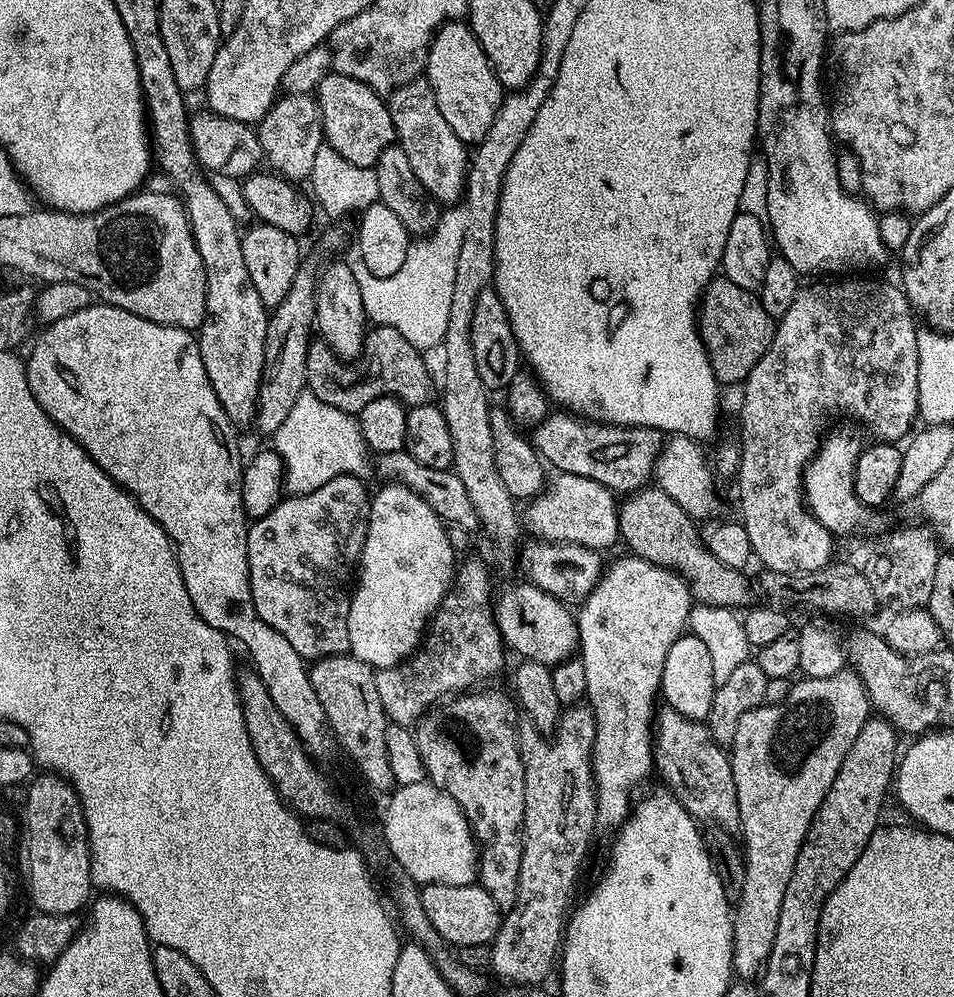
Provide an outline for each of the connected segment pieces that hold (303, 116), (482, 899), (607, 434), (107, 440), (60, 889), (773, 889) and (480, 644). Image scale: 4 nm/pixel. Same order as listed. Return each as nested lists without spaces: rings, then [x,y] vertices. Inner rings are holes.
[[[281,95],[270,111],[259,120],[258,131],[260,134],[260,145],[264,151],[267,163],[272,163],[274,166],[272,168],[280,176],[292,182],[299,182],[298,180],[307,181],[311,177],[314,170],[314,157],[316,157],[318,150],[326,142],[324,139],[324,126],[320,123],[320,107],[316,104],[315,95]]]
[[[479,883],[466,886],[446,886],[445,884],[425,884],[420,888],[422,906],[426,916],[443,940],[449,945],[460,948],[476,948],[479,944],[491,945],[496,939],[502,913],[500,907],[486,894]],[[457,944],[457,945],[456,945]],[[460,947],[460,948],[459,948]]]
[[[552,410],[531,429],[530,439],[532,447],[551,467],[556,467],[557,473],[578,474],[602,482],[613,493],[631,494],[653,479],[666,436],[656,428],[602,424],[568,410]]]
[[[93,302],[87,304],[82,310],[74,310],[74,314],[66,314],[66,318],[58,318],[58,322],[47,325],[44,333],[36,340],[32,353],[26,356],[26,367],[28,369],[28,385],[38,398],[38,406],[46,410],[46,414],[53,420],[61,430],[74,437],[93,460],[115,484],[119,484],[124,491],[132,495],[138,503],[144,507],[144,512],[150,514],[162,526],[164,533],[172,539],[172,546],[176,549],[176,557],[182,570],[182,578],[186,582],[186,594],[190,594],[190,602],[194,602],[194,610],[198,610],[200,617],[210,626],[214,626],[219,632],[227,634],[237,645],[244,644],[248,656],[252,659],[255,675],[266,686],[274,706],[298,734],[298,738],[304,744],[308,755],[317,762],[328,760],[332,756],[332,744],[334,748],[334,737],[328,726],[328,719],[318,702],[318,694],[314,694],[314,686],[308,677],[309,665],[303,656],[274,630],[274,626],[266,626],[262,618],[258,618],[258,610],[254,610],[252,591],[250,590],[250,578],[248,577],[248,526],[249,521],[242,502],[242,478],[245,461],[240,460],[240,444],[236,441],[237,429],[232,420],[222,410],[222,402],[218,402],[218,394],[214,394],[214,386],[210,386],[210,378],[206,378],[206,366],[202,366],[202,354],[197,337],[189,329],[166,326],[158,322],[150,322],[146,318],[138,318],[126,310],[114,307],[113,304]]]
[[[55,774],[40,775],[44,776],[37,775],[27,785],[24,820],[22,816],[22,844],[28,847],[28,892],[36,912],[70,916],[79,913],[94,892],[84,808],[67,780]]]
[[[855,670],[830,674],[830,678],[814,678],[810,681],[810,687],[812,687],[812,693],[809,694],[808,701],[804,704],[805,710],[808,711],[808,724],[800,725],[800,708],[798,705],[792,704],[793,702],[783,704],[763,703],[754,710],[742,714],[742,718],[738,722],[738,730],[734,734],[730,745],[734,786],[738,790],[739,835],[742,837],[742,851],[744,854],[742,894],[734,901],[734,911],[732,912],[732,970],[740,978],[755,978],[764,971],[764,964],[768,961],[768,955],[774,946],[774,934],[777,933],[778,928],[778,914],[782,914],[782,898],[786,898],[786,886],[790,886],[790,874],[794,874],[794,862],[798,858],[802,842],[810,830],[810,822],[814,818],[818,806],[822,806],[822,798],[826,798],[826,794],[842,766],[842,758],[846,758],[846,750],[850,750],[850,746],[854,746],[854,738],[858,738],[858,730],[862,730],[862,726],[870,719],[868,691],[866,686],[860,682],[860,676]]]
[[[480,564],[461,567],[416,651],[393,668],[381,668],[375,673],[385,714],[393,724],[415,725],[429,708],[445,698],[491,681],[488,679],[504,668],[504,652],[506,645],[496,625],[494,592],[492,596],[487,570]]]

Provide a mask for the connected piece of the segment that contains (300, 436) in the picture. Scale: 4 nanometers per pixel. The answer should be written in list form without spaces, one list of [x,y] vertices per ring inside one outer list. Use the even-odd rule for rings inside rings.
[[[304,391],[294,402],[289,416],[274,434],[274,449],[284,465],[283,487],[291,495],[301,496],[304,492],[318,490],[339,476],[356,476],[367,481],[374,472],[370,449],[362,438],[357,417],[320,401],[314,393]]]

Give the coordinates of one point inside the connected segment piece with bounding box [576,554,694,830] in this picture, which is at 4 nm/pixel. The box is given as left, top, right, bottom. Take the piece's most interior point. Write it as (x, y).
(637, 610)

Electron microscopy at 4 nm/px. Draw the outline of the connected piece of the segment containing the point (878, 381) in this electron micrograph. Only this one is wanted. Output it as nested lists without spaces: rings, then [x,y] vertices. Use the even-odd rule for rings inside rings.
[[[846,276],[843,278],[830,278],[828,282],[816,282],[814,284],[803,285],[801,290],[794,298],[793,305],[787,310],[784,316],[779,317],[777,321],[775,338],[772,339],[770,347],[766,350],[766,354],[762,354],[762,358],[754,366],[754,370],[750,370],[748,379],[743,381],[742,389],[744,388],[744,401],[740,404],[740,444],[739,444],[739,454],[740,463],[738,465],[738,477],[740,476],[740,513],[738,513],[739,519],[746,526],[746,534],[750,534],[750,546],[752,547],[753,557],[757,561],[761,560],[763,567],[770,571],[784,571],[784,572],[810,572],[814,571],[816,568],[821,566],[822,562],[828,562],[833,559],[834,554],[832,554],[832,540],[834,540],[834,534],[829,528],[824,526],[822,522],[818,522],[818,518],[814,518],[814,514],[808,511],[806,507],[806,501],[804,498],[804,469],[807,468],[808,463],[812,460],[813,456],[816,454],[817,448],[820,447],[822,443],[822,433],[825,431],[824,419],[827,418],[828,412],[845,412],[848,416],[853,416],[856,420],[861,420],[870,431],[873,432],[875,439],[880,442],[900,442],[900,439],[907,437],[909,433],[913,431],[912,423],[917,423],[918,413],[920,407],[918,406],[918,344],[917,344],[917,334],[919,332],[918,324],[915,324],[914,318],[916,318],[914,309],[908,300],[908,296],[905,295],[903,289],[896,283],[890,284],[882,280],[872,280],[864,276]]]

